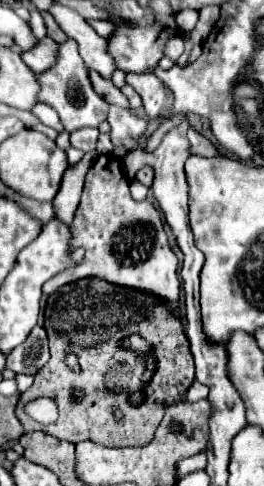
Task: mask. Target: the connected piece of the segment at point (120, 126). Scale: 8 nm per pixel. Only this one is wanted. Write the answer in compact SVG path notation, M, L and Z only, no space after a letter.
M110 106L106 120L112 128L112 144L122 146L128 152L138 146L140 136L144 134L146 124L148 124L134 110L126 110L126 108L120 108L120 106Z

